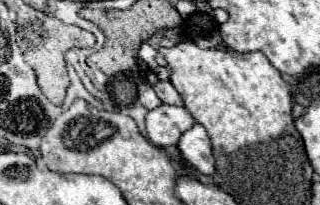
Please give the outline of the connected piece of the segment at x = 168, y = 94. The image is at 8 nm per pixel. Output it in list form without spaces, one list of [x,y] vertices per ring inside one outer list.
[[[160,81],[160,83],[156,83],[156,85],[154,85],[154,91],[156,91],[156,95],[162,99],[162,103],[178,105],[178,107],[182,107],[182,105],[184,105],[184,101],[182,101],[180,93],[172,87],[172,83],[170,83],[170,81]]]

